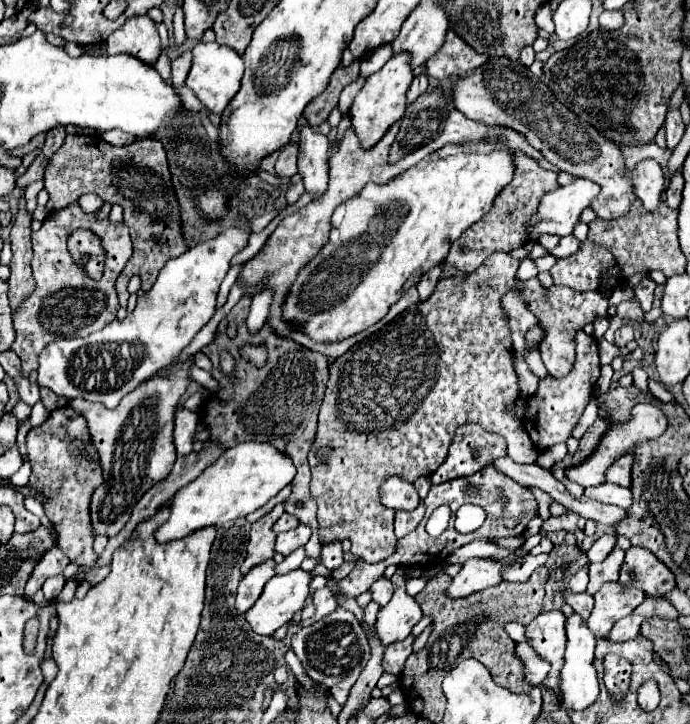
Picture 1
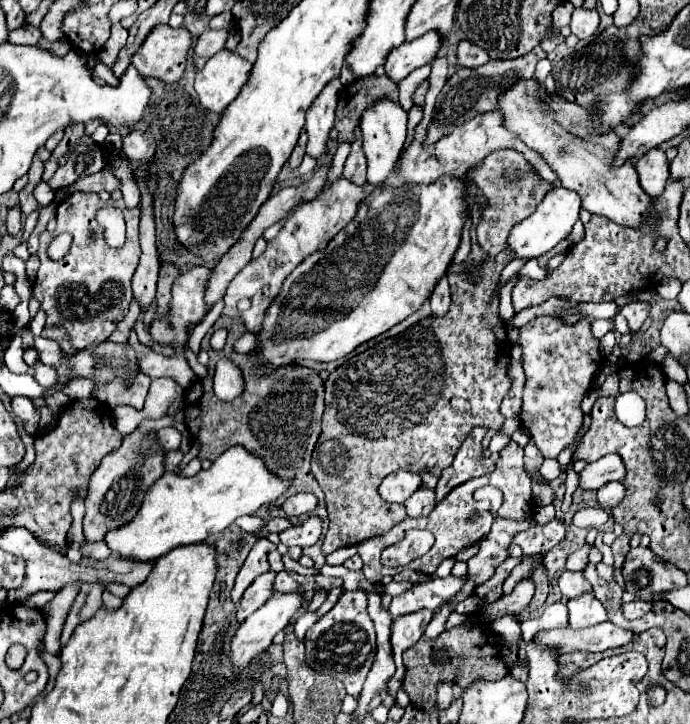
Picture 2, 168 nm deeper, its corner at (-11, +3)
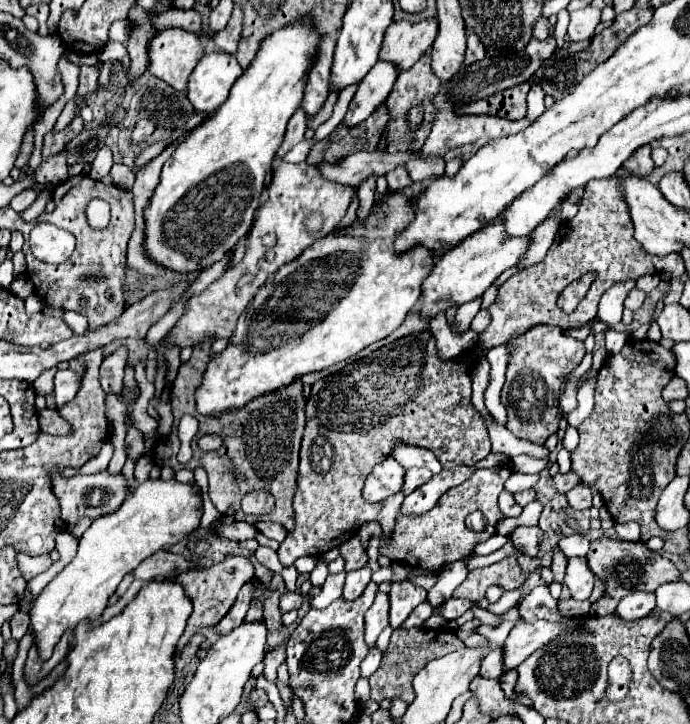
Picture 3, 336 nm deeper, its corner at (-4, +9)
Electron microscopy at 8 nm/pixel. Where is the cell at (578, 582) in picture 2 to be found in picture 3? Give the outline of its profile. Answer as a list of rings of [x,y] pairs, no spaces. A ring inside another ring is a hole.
[[[561,550],[555,552],[555,554],[553,554],[553,562],[551,562],[551,570],[553,570],[553,578],[555,578],[555,582],[559,582],[559,584],[561,584],[563,576],[565,576],[565,564],[567,564],[565,554],[563,554]]]

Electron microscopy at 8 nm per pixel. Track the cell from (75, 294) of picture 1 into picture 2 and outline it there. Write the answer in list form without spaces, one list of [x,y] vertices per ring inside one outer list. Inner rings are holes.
[[[76,192],[70,194],[68,198],[64,198],[58,206],[58,218],[56,218],[58,226],[54,232],[44,232],[40,236],[40,248],[38,248],[38,256],[40,256],[40,270],[38,276],[34,280],[34,298],[40,302],[40,308],[46,312],[46,324],[44,328],[64,328],[68,334],[70,342],[88,342],[88,346],[92,342],[100,342],[106,340],[114,330],[116,324],[126,316],[128,312],[128,304],[132,300],[132,288],[130,288],[130,280],[132,274],[138,266],[140,260],[140,244],[138,244],[138,226],[140,226],[140,208],[126,208],[124,202],[102,202],[98,198],[98,194],[90,194],[90,192]],[[104,206],[120,206],[124,216],[126,216],[126,244],[122,248],[110,248],[104,240],[104,230],[100,228],[100,224],[96,222],[96,212]],[[60,232],[68,232],[72,236],[72,246],[68,250],[68,254],[62,260],[52,260],[48,256],[48,246],[50,242],[60,234]],[[90,232],[94,232],[94,240],[90,240]]]

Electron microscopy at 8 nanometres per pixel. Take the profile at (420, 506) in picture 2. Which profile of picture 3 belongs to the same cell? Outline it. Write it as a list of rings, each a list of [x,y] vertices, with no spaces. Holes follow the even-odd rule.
[[[411,468],[411,470],[407,470],[403,492],[405,492],[405,494],[413,492],[413,490],[419,488],[421,484],[425,484],[431,476],[433,476],[433,474],[431,474],[431,470],[427,470],[427,468]]]

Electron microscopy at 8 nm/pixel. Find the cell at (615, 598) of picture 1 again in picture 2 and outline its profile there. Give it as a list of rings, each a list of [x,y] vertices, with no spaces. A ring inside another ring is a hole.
[[[632,600],[628,604],[622,604],[622,614],[624,614],[624,618],[634,620],[634,618],[642,618],[650,608],[652,608],[652,604],[646,600]]]

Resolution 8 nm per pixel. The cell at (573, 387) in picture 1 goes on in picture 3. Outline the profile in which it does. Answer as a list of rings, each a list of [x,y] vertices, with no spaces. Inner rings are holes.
[[[543,324],[531,328],[525,336],[511,340],[509,346],[513,348],[513,356],[507,366],[507,380],[501,390],[501,404],[507,408],[505,426],[517,438],[543,446],[545,440],[559,430],[557,424],[561,418],[561,410],[555,394],[559,392],[561,378],[581,364],[585,356],[585,346],[583,342],[565,336],[561,328]]]

